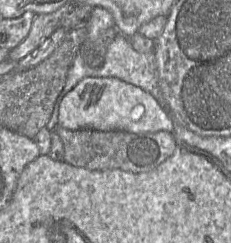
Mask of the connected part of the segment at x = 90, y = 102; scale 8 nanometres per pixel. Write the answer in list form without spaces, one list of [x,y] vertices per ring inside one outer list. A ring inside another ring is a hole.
[[[86,77],[63,98],[58,126],[68,130],[121,130],[133,133],[168,131],[173,134],[169,113],[142,88],[115,77]]]

